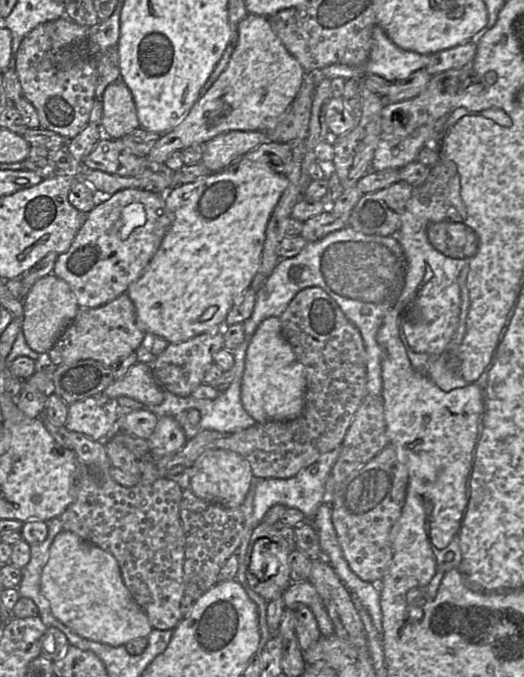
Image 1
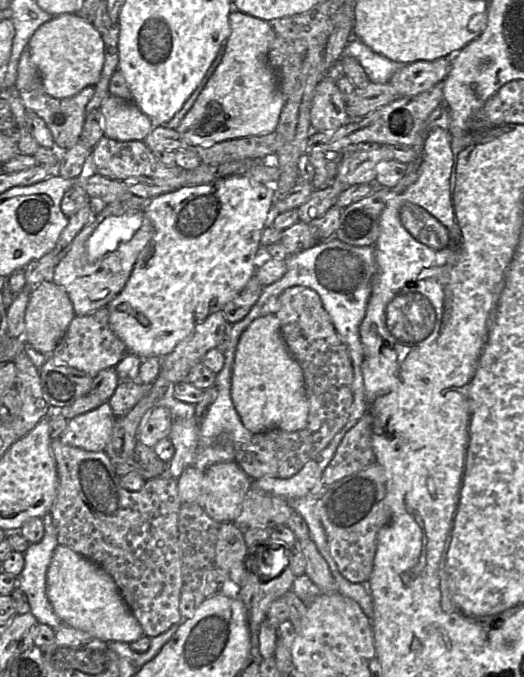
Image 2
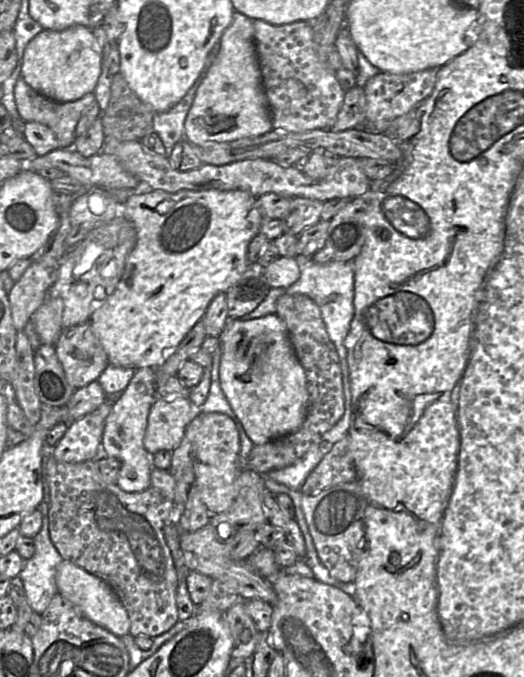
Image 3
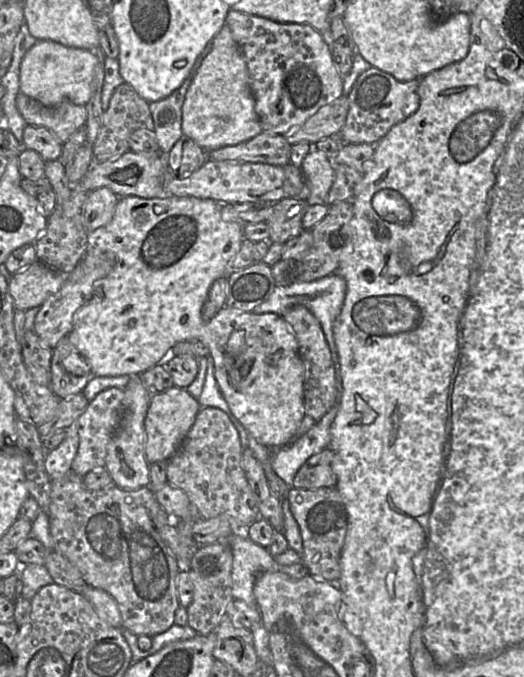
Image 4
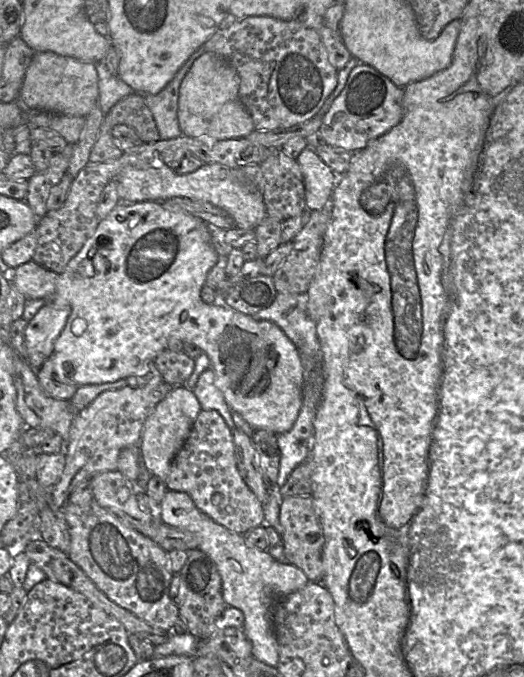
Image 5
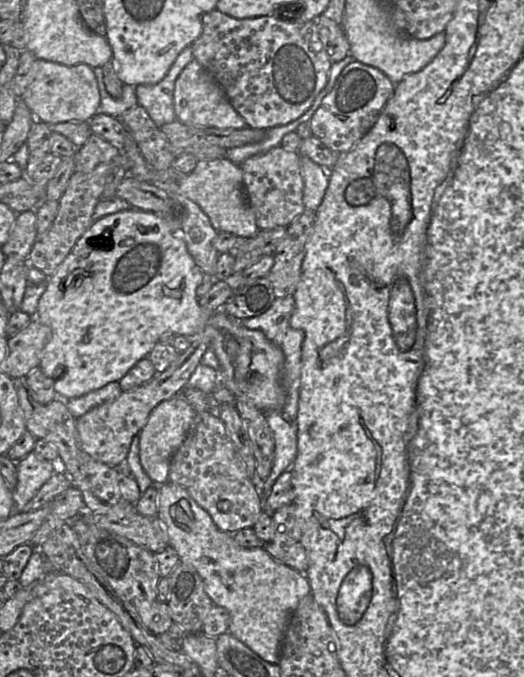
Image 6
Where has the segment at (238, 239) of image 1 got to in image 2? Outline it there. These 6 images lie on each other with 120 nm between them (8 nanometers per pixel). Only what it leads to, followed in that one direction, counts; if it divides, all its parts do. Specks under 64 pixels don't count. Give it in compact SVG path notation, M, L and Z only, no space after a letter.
M236 174L215 180L211 183L185 186L176 191L161 194L144 207L144 211L153 225L154 234L139 254L125 287L107 305L110 327L125 343L129 353L136 354L142 359L152 356L164 357L172 352L181 341L187 338L197 325L203 323L212 313L223 310L242 291L256 272L256 254L261 248L260 239L262 232L269 225L270 219L274 214L275 198L276 191L273 185L264 185L250 179L244 174Z

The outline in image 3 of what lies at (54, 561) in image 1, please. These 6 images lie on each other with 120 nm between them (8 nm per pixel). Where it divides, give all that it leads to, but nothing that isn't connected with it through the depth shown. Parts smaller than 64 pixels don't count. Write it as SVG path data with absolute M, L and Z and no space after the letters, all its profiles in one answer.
M63 560L56 573L58 593L95 624L104 627L118 637L129 634L128 613L114 590L102 579L88 573L71 561Z

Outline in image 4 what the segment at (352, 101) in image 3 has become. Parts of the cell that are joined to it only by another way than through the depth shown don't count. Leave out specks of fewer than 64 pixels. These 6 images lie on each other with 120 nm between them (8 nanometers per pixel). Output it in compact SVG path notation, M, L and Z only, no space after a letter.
M341 96L321 107L302 126L291 129L283 136L291 145L300 142L316 144L323 138L335 137L345 124L348 110L348 96Z

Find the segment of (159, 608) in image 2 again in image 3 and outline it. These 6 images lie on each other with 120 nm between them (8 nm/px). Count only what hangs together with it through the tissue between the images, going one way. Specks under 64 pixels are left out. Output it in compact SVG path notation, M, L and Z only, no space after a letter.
M52 449L47 461L47 481L50 490L50 507L48 512L49 535L52 543L61 555L63 560L68 560L83 568L90 574L105 581L116 593L125 607L129 620L129 634L136 636L149 636L154 638L170 630L179 621L176 605L176 591L178 588L178 577L171 551L164 537L164 527L166 524L177 525L177 506L174 500L165 498L157 489L150 486L141 492L126 492L117 484L106 483L100 474L97 458L88 459L79 463L67 463L57 461L52 455Z

